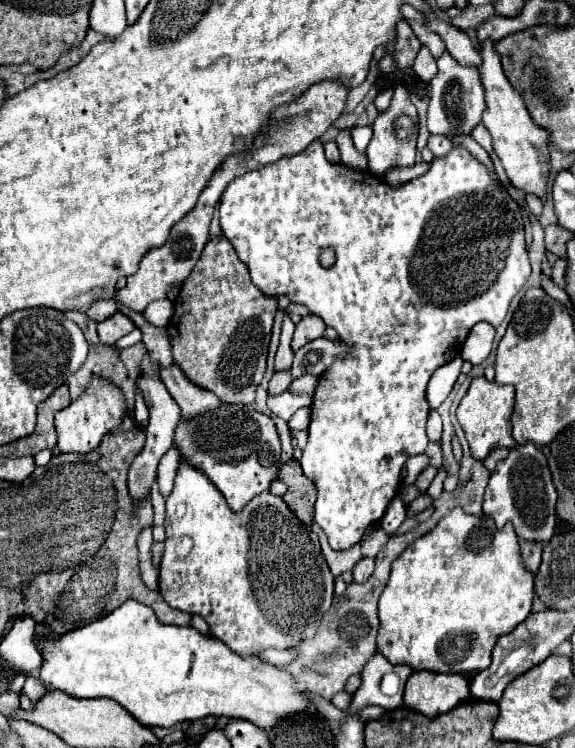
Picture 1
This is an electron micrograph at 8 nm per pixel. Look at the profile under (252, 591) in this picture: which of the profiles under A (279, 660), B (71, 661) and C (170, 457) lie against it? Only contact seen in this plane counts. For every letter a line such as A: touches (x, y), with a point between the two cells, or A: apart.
A: touches (273, 648)
B: touches (231, 649)
C: touches (173, 479)

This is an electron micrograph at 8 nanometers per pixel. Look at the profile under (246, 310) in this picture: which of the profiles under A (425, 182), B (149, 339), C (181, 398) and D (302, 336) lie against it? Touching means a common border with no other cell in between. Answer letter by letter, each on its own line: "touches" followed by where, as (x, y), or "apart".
A: touches (247, 268)
B: touches (170, 345)
C: touches (197, 385)
D: apart

